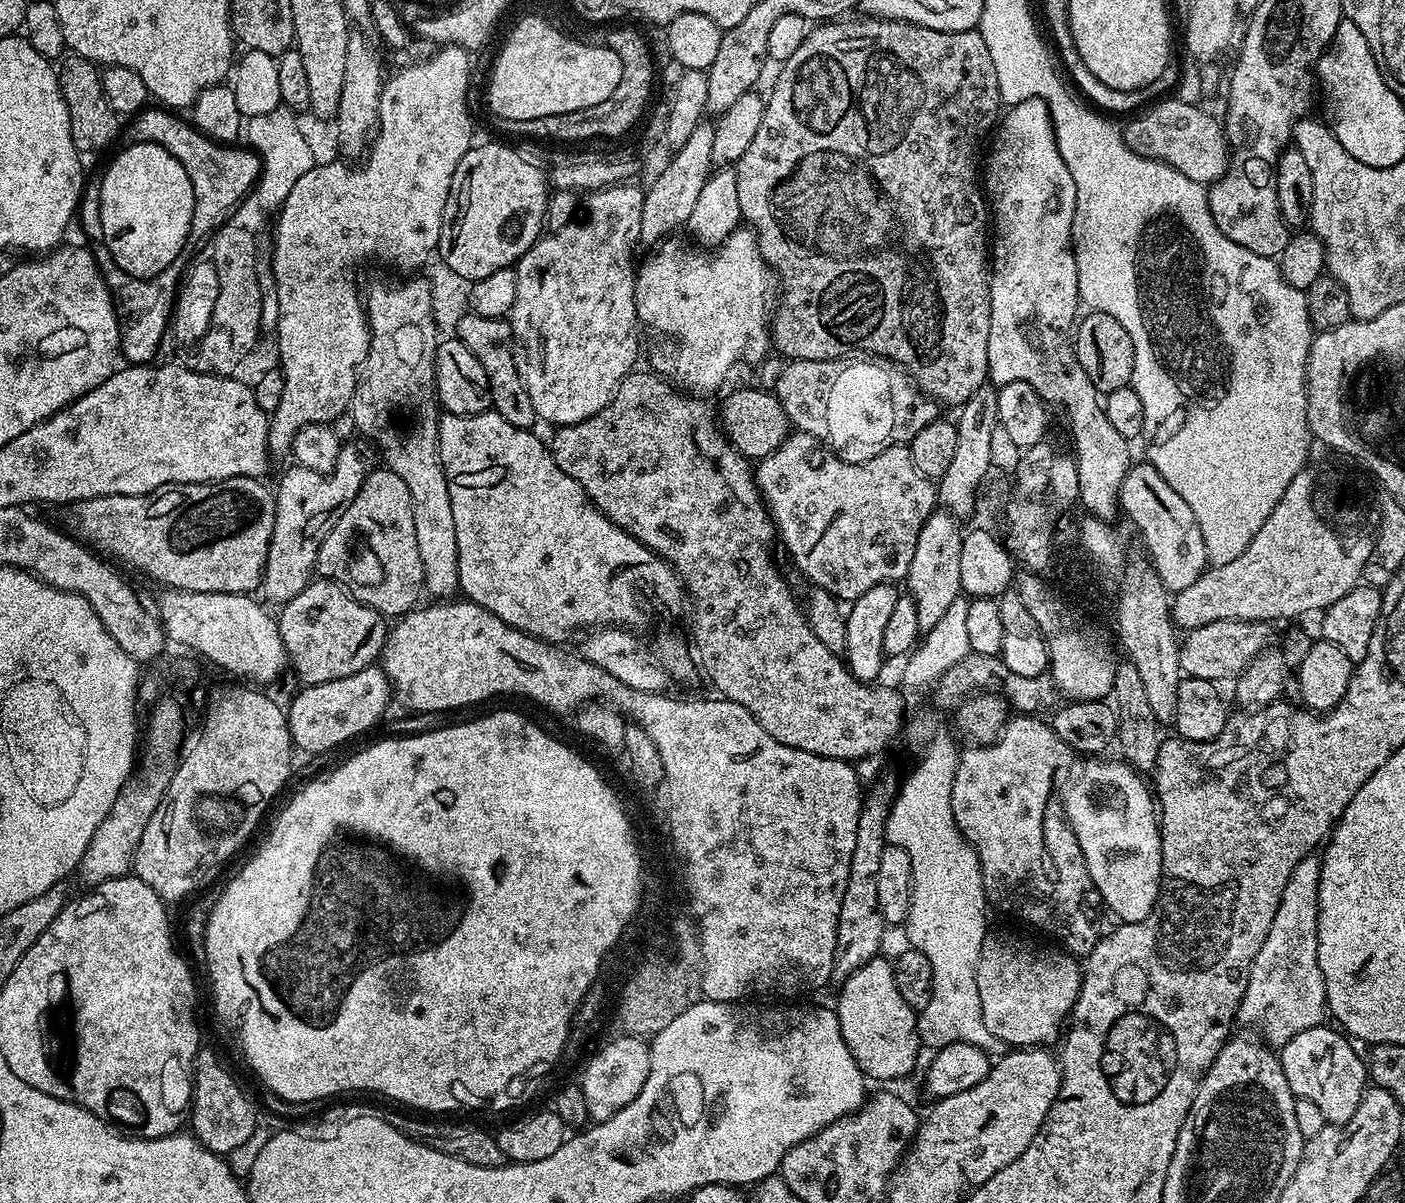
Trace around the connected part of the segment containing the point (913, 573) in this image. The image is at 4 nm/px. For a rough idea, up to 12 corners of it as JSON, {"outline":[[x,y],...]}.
{"outline":[[937,510],[918,534],[907,595],[929,632],[961,599],[961,521]]}

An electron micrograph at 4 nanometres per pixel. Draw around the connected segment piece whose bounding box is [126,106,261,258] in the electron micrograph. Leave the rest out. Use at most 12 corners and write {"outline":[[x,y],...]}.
{"outline":[[148,106],[127,125],[190,174],[195,257],[260,179],[247,147],[211,140],[187,119]]}

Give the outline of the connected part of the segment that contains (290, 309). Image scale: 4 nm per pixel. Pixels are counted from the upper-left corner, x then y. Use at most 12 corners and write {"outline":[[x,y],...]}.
{"outline":[[469,49],[387,77],[361,168],[279,209],[269,453],[352,406],[356,271],[439,249]]}

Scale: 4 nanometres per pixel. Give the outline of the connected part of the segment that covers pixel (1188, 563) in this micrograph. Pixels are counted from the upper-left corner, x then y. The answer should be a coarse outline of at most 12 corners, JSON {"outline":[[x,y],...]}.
{"outline":[[1153,464],[1122,478],[1118,504],[1169,593],[1209,567],[1194,510]]}

